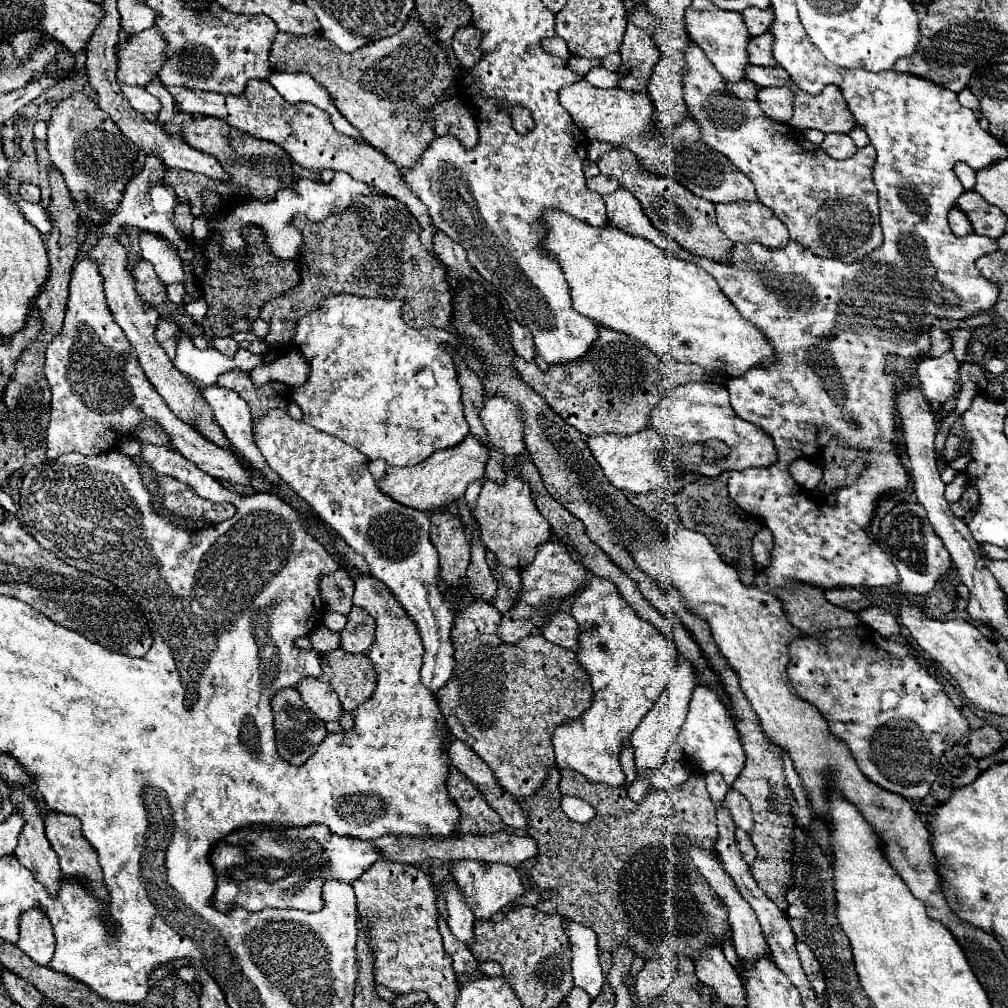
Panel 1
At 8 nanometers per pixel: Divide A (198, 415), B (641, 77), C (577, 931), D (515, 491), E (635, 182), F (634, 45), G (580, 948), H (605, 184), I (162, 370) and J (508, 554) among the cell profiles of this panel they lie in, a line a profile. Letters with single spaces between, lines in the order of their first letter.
A I
B F
C G
D J
E
H

